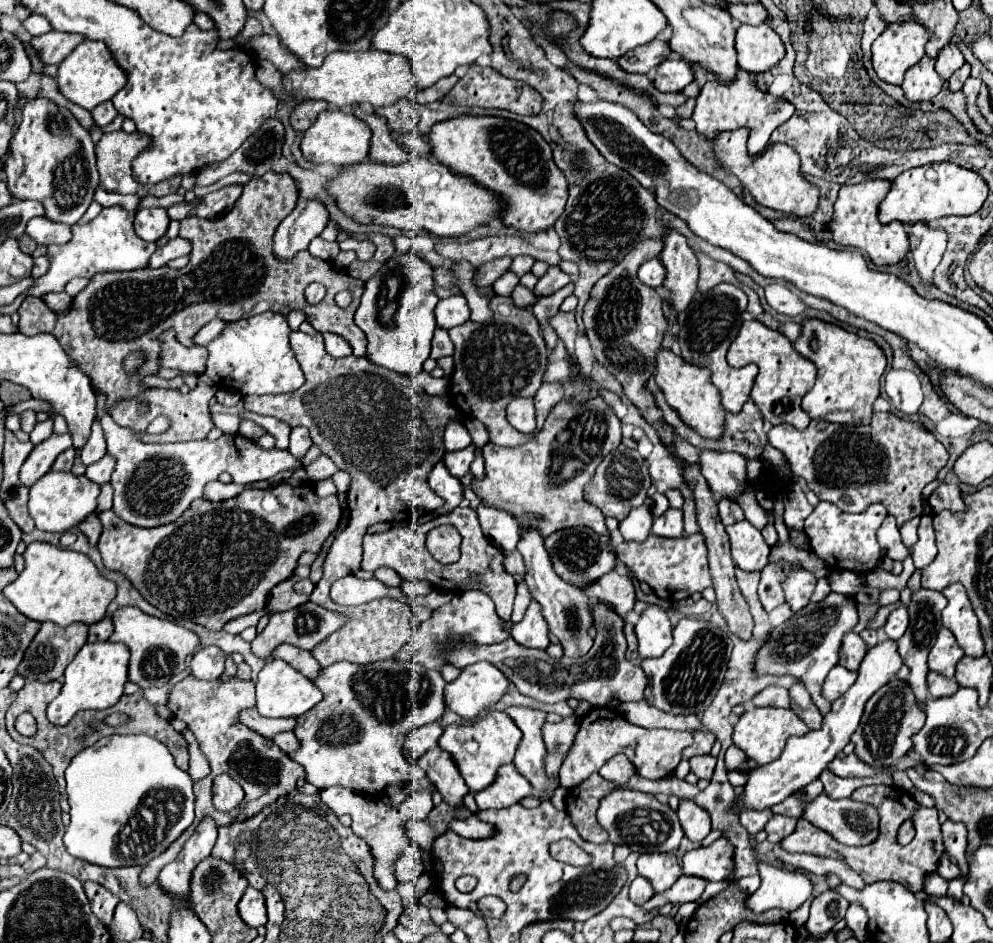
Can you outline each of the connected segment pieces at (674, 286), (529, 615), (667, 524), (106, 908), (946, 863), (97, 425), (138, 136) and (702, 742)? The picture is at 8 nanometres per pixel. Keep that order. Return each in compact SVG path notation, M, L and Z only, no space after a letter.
M667 228L663 234L663 244L665 248L661 252L661 262L667 270L663 286L671 290L673 306L677 312L681 312L691 304L697 292L697 258L687 244L687 238L673 228Z
M531 600L521 622L513 624L511 636L529 648L547 648L549 646L549 628L547 622L539 616L539 606Z
M669 508L665 514L655 518L653 530L655 536L665 536L665 538L679 538L683 534L683 512Z
M85 882L85 894L91 902L91 908L95 912L95 916L105 924L109 926L111 918L113 918L113 912L115 912L115 906L119 904L119 898L113 896L107 888L103 888L101 884L95 884L95 882Z
M943 852L941 860L939 860L939 874L941 874L945 880L951 880L951 878L959 876L959 868L957 868L957 864L953 864L953 862L947 858L947 852Z
M94 418L91 435L86 446L80 452L80 459L87 467L89 464L100 460L106 453L106 442L103 436L103 430L100 420Z
M123 130L119 132L111 132L111 134L103 134L101 140L97 142L97 170L101 176L99 186L107 192L119 192L119 194L137 194L137 196L145 196L145 194L153 194L153 196L165 196L165 194L173 194L177 192L179 184L181 184L181 176L171 176L171 180L163 180L159 184L139 184L133 178L131 172L131 160L135 160L135 156L139 156L141 150L145 150L147 146L151 146L151 138L141 134L141 132L133 132L127 134Z
M699 730L699 732L695 732L693 734L695 736L695 742L683 752L685 756L683 758L691 758L691 756L695 756L695 754L709 754L711 752L711 746L713 746L713 742L715 742L715 734L711 734L711 732L707 732L707 730Z

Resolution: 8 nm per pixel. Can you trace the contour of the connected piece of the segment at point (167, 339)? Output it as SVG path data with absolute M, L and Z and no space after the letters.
M165 330L159 334L161 354L159 354L159 368L173 368L179 372L199 372L205 370L207 348L205 346L183 346L175 338L173 330Z

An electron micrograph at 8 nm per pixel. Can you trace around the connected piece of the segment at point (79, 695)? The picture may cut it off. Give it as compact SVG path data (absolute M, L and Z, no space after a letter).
M115 642L85 644L65 670L65 682L61 694L47 706L47 718L53 724L67 724L79 710L105 710L119 702L127 682L129 648Z

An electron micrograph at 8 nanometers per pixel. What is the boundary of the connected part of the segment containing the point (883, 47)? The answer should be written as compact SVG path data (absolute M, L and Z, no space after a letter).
M919 22L889 24L873 42L873 68L877 76L889 84L901 84L905 70L925 54L927 40L929 30Z

